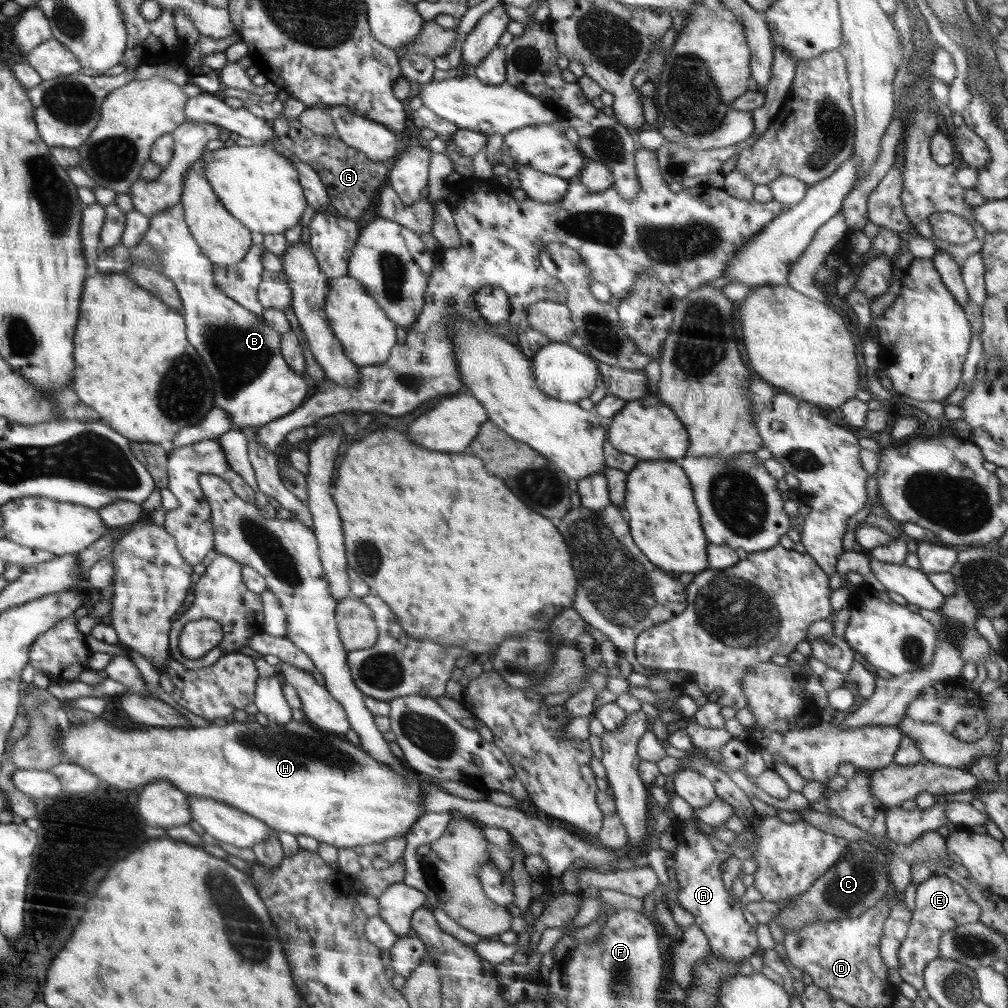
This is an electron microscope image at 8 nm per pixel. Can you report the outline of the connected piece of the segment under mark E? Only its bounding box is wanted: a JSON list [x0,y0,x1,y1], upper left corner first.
[897,874,981,988]

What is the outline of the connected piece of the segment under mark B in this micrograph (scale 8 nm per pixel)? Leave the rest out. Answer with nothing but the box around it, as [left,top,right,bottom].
[132,202,308,430]

